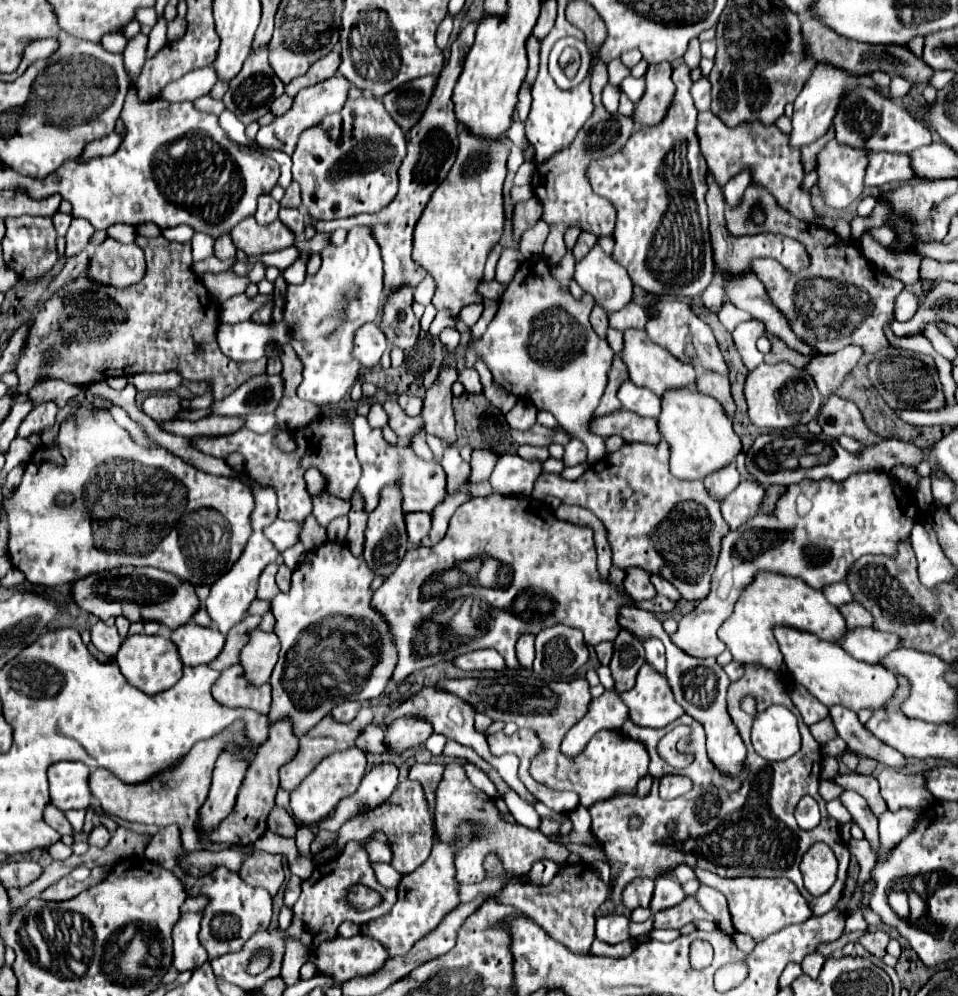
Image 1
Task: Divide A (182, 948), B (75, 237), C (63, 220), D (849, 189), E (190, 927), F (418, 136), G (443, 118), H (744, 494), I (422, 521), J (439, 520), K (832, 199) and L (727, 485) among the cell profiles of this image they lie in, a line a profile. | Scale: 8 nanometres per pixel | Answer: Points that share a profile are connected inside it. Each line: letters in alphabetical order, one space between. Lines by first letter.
A E
B
C
D K
F G
H
I
J
L

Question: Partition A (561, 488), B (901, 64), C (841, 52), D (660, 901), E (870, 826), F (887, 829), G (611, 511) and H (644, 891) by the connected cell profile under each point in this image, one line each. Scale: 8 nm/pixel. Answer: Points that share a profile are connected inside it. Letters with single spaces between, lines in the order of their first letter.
A G
B C
D
E
F
H

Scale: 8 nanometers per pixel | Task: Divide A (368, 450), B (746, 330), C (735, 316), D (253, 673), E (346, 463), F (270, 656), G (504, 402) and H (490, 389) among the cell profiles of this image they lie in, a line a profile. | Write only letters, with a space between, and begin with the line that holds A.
A
B
C
D F
E
G H

